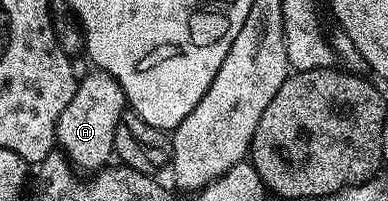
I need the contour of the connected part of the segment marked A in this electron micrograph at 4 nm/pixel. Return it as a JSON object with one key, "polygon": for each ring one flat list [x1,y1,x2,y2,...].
{"polygon":[[90,71,78,78,75,94,69,103,69,107,65,107,65,111,61,111,61,119,57,123,57,131,55,132,55,140,58,148,64,157,71,162,76,170,91,169,90,171,98,171,108,164,107,160,112,160,115,152,115,132,117,131,117,123,121,119,121,115,125,112,125,98,121,87,114,81,110,73,102,71]]}

